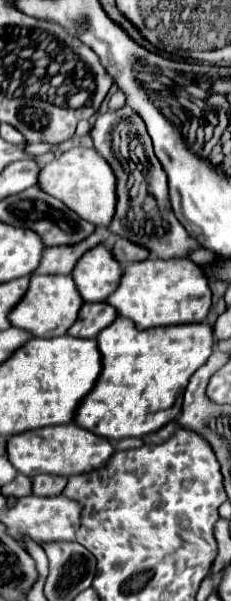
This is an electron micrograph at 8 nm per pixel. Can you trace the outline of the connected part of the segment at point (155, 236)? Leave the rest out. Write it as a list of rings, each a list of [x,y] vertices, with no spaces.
[[[124,106],[116,112],[106,112],[96,118],[92,128],[92,142],[96,152],[110,164],[116,176],[116,212],[108,230],[120,238],[144,246],[156,258],[188,258],[200,244],[186,234],[184,226],[172,212],[168,198],[168,180],[152,150],[152,140],[144,122],[132,108]]]

